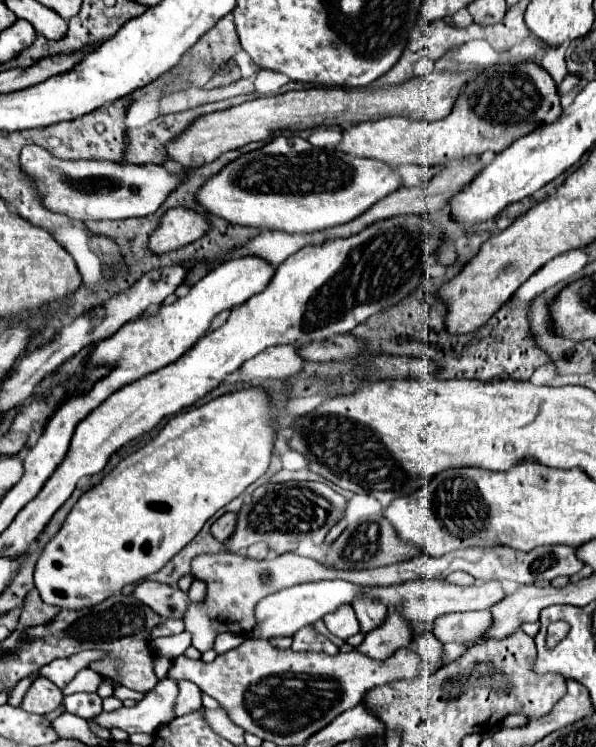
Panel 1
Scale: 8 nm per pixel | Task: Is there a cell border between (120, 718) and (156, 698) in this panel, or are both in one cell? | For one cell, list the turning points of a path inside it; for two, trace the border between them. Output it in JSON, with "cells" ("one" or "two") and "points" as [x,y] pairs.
{"cells":"one","points":[[138,712]]}

